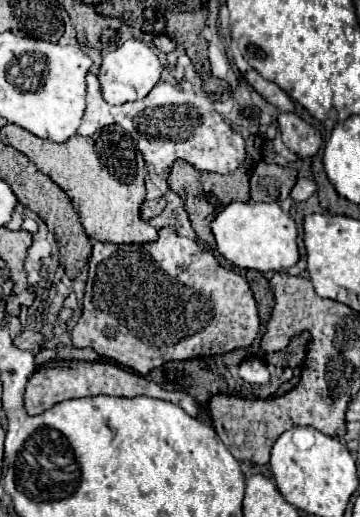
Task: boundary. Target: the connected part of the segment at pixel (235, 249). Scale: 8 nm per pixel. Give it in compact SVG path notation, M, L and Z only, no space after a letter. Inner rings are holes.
M230 203L212 221L218 251L236 267L256 269L260 273L288 269L298 263L298 225L280 209L278 203Z

